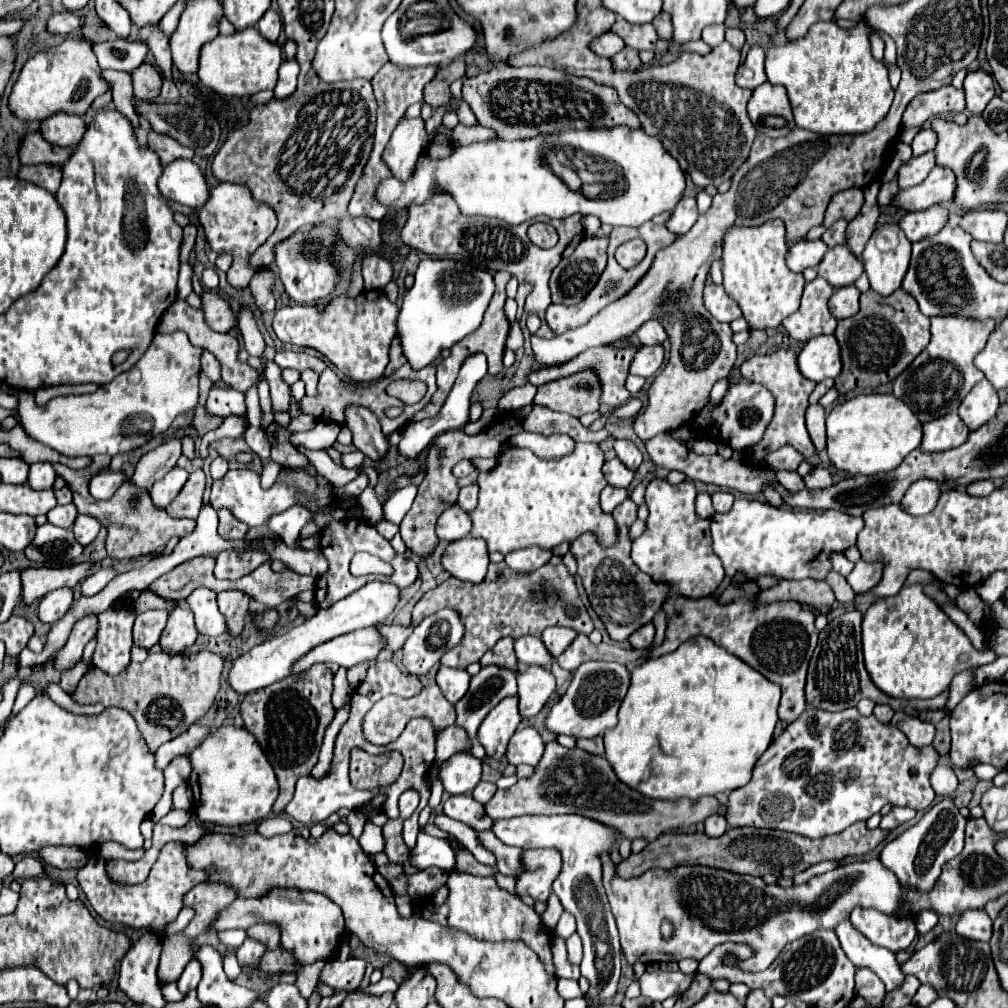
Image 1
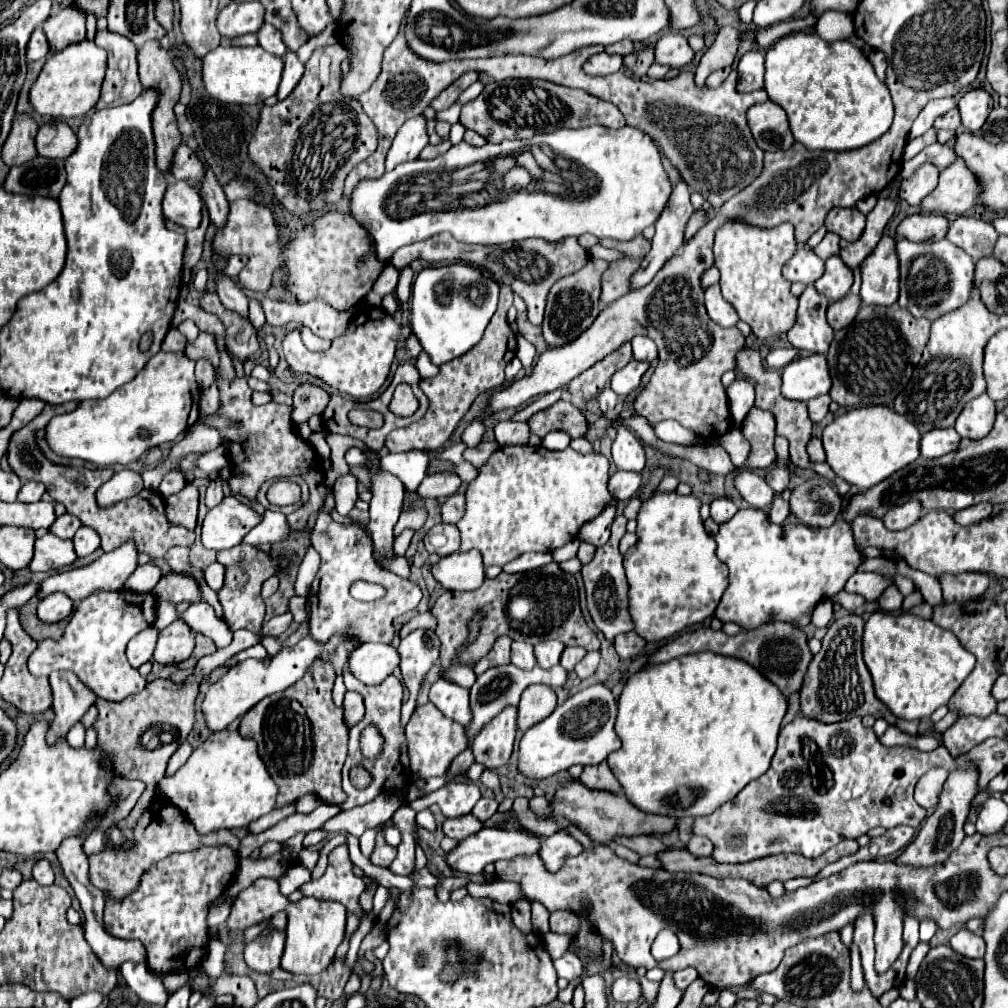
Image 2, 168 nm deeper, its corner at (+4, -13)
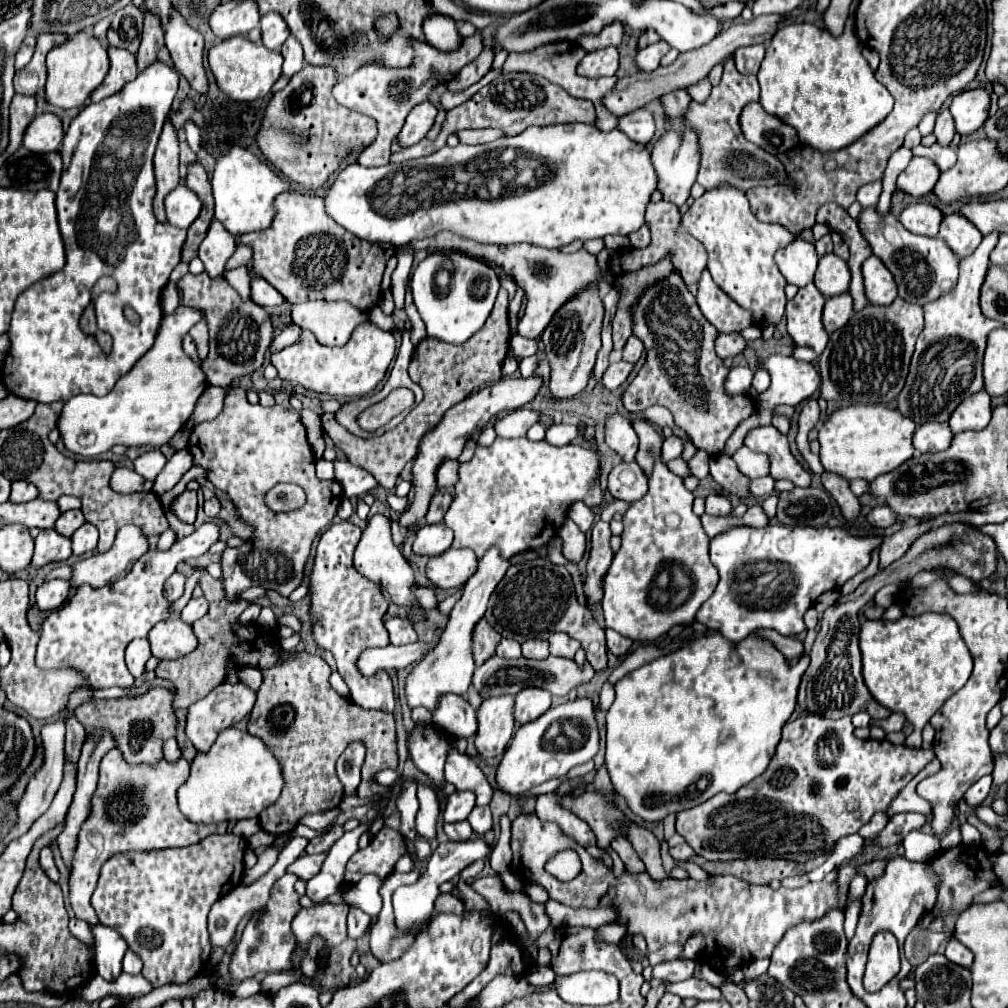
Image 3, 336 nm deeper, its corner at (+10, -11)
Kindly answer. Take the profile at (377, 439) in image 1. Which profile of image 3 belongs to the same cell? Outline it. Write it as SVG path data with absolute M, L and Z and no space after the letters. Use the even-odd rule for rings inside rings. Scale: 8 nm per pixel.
M374 515L368 519L366 529L362 531L362 539L356 547L354 553L354 567L358 569L360 575L364 575L366 579L378 583L396 605L406 605L406 607L414 607L418 603L418 599L412 593L412 585L416 583L412 567L408 565L408 561L404 559L404 555L400 553L400 549L392 543L392 535L390 535L390 519L384 515Z

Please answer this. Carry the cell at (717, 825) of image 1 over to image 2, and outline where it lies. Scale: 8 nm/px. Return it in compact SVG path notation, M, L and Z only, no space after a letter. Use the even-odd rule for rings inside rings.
M696 835L688 841L686 847L690 849L692 855L698 855L698 857L708 857L712 853L712 843L706 841L704 837L696 837Z

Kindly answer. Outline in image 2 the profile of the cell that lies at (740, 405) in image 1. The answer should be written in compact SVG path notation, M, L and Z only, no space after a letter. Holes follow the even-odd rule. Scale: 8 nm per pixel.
M752 407L748 419L742 425L742 435L750 441L752 451L750 451L750 459L746 463L746 467L750 469L768 469L774 459L776 459L776 451L774 451L774 417L768 411L762 411L758 407Z

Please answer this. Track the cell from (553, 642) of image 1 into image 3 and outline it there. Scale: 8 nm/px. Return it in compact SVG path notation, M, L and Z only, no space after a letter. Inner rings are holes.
M530 639L522 643L522 655L526 659L546 659L548 657L548 641Z

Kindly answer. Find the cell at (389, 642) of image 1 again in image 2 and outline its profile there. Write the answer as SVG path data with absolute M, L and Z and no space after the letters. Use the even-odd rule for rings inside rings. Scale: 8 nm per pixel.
M426 611L426 613L420 613L416 617L412 617L400 631L400 637L406 637L410 631L418 629L418 627L428 627L428 629L434 629L436 627L436 617L432 615L432 611Z

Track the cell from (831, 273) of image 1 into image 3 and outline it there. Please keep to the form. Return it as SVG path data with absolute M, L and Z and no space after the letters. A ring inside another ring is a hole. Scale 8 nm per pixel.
M826 253L824 257L820 257L814 285L824 297L846 293L848 283L850 283L850 271L848 271L846 261L838 259L834 253Z

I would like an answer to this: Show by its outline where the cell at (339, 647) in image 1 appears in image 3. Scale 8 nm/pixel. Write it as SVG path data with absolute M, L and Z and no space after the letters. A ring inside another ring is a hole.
M414 643L414 645L402 645L402 647L368 647L360 653L356 667L362 675L376 675L378 671L400 671L414 661L418 661L428 645Z

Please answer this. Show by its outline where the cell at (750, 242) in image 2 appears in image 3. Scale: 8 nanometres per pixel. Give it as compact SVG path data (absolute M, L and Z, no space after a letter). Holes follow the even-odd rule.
M732 187L706 191L684 213L682 225L706 247L708 271L714 283L742 309L752 313L754 327L764 329L778 325L784 317L786 279L774 263L774 253L792 243L794 235L782 225L758 221L750 211L746 195L742 191L734 191Z

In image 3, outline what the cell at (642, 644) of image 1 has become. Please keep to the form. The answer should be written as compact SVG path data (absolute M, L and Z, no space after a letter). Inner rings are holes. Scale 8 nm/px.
M606 629L606 641L608 641L608 649L610 649L616 657L628 655L628 651L630 651L630 647L632 647L632 639L616 633L614 629Z

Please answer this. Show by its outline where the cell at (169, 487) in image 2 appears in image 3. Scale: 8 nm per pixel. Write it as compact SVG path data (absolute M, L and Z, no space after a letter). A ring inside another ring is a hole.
M152 449L148 453L142 453L134 461L134 471L140 473L144 479L154 481L156 475L164 469L164 465L166 465L166 457L160 453L160 449Z

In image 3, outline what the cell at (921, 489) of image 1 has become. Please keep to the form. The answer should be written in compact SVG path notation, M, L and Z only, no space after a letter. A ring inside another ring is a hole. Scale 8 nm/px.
M882 505L882 507L874 507L870 513L868 513L868 521L878 527L878 529L886 529L886 527L892 527L896 525L898 521L898 515L892 507L888 505Z

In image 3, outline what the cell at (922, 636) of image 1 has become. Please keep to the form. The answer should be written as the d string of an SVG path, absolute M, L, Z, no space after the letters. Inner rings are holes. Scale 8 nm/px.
M924 613L920 617L904 615L898 621L868 619L860 629L860 651L862 651L862 675L872 697L886 709L906 715L906 719L914 725L914 731L906 738L905 745L921 748L922 727L942 707L942 703L950 695L954 695L970 677L970 651L962 643L962 637L958 635L958 625L954 623L954 619L950 619L950 615L940 613Z

